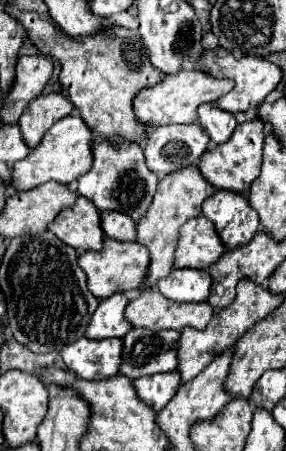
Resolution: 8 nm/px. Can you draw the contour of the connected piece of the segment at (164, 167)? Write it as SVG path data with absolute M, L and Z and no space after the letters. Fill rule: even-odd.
M198 123L192 125L164 125L148 131L146 141L146 165L158 175L158 179L196 165L202 153L208 149L210 139L200 131Z

